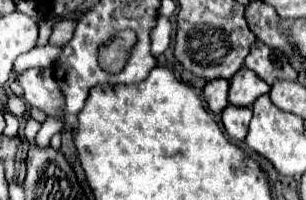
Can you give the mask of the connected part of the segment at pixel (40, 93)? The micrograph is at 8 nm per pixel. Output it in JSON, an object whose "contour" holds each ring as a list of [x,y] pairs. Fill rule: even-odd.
{"contour":[[[27,69],[19,77],[19,83],[25,91],[25,101],[31,107],[37,107],[43,113],[63,121],[65,95],[61,93],[51,69]]]}

